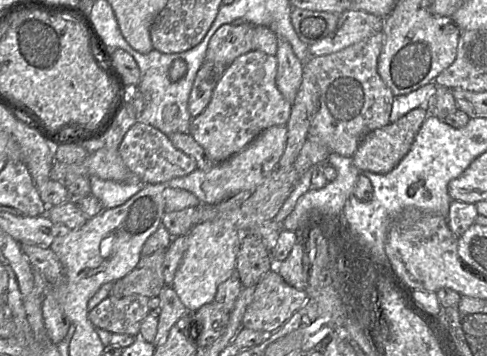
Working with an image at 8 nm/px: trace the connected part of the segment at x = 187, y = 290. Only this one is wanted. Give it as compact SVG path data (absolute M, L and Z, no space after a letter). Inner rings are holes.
M227 220L200 222L188 232L188 247L171 285L188 312L194 313L203 305L214 302L218 286L236 275L241 238L242 232Z

